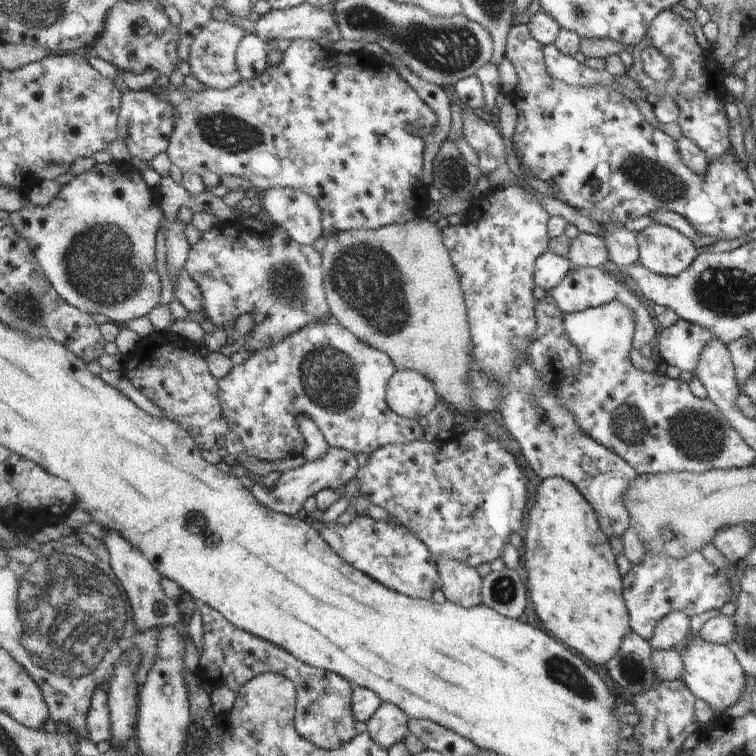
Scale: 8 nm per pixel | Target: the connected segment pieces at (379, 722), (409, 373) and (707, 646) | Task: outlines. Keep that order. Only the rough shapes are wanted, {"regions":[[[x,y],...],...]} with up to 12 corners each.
{"regions":[[[383,703],[366,723],[389,750],[409,734],[410,716]],[[414,370],[397,371],[388,403],[399,416],[423,418],[441,398]],[[697,633],[682,648],[681,681],[715,713],[746,676],[725,645]]]}

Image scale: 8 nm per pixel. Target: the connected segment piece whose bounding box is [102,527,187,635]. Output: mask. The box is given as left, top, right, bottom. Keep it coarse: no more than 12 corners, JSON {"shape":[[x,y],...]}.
{"shape":[[105,531],[110,563],[131,597],[136,630],[177,627],[163,575],[120,532]]}

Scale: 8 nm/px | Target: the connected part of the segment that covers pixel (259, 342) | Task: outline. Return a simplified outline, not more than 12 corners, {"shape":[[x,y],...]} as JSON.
{"shape":[[277,226],[203,232],[184,268],[212,352],[241,315],[249,356],[334,321],[322,253]]}

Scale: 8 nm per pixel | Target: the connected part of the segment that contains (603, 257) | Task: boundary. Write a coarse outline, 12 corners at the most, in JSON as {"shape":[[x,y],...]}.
{"shape":[[590,233],[572,239],[575,267],[601,267],[610,260],[605,241]]}

